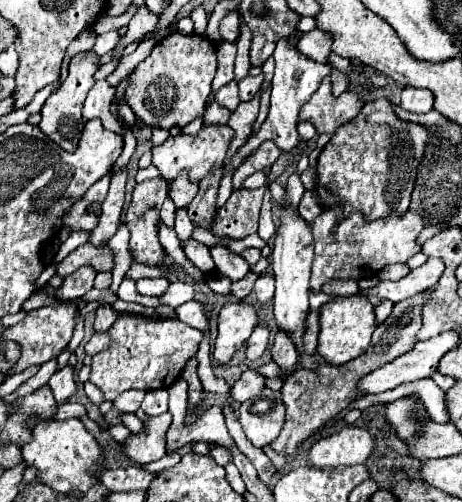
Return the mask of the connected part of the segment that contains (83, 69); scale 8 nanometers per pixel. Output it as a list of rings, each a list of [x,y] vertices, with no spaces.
[[[84,51],[84,53],[76,53],[70,59],[70,69],[68,69],[68,77],[66,81],[62,81],[62,85],[48,97],[48,101],[42,107],[42,121],[40,121],[40,129],[52,139],[56,141],[64,151],[74,151],[74,147],[78,145],[82,127],[84,127],[84,117],[82,117],[82,105],[84,99],[88,95],[88,91],[94,87],[96,79],[94,73],[100,67],[100,55],[96,55],[94,51]]]

